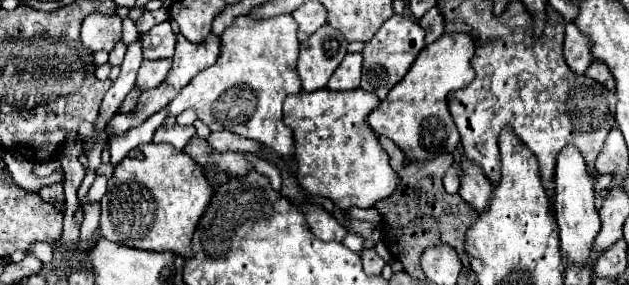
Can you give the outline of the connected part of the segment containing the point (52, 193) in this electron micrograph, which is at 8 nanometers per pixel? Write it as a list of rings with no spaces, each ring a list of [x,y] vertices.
[[[53,183],[49,187],[43,187],[39,191],[39,195],[43,195],[43,199],[47,199],[47,203],[55,205],[61,213],[65,213],[65,195],[63,195],[63,185],[61,183]]]

